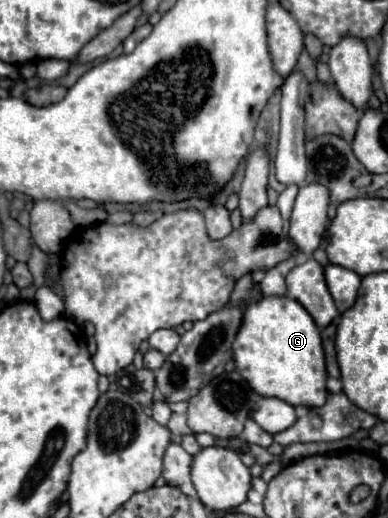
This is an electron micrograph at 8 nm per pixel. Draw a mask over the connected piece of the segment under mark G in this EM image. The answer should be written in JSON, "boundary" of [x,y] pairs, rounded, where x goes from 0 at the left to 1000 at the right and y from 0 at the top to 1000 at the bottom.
{"boundary":[[[675,573],[665,589],[644,589],[634,597],[634,620],[624,620],[624,635],[613,639],[613,651],[603,654],[603,697],[613,720],[639,736],[639,743],[675,766],[716,766],[758,786],[830,786],[845,770],[845,747],[840,747],[840,697],[835,697],[835,674],[825,639],[809,624],[809,616],[768,589],[768,581],[742,573]]]}

